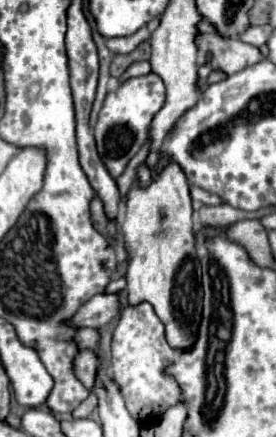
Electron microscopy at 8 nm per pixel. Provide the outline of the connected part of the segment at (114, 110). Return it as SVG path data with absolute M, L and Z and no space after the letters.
M148 73L144 77L132 77L124 81L116 91L106 95L94 127L94 139L100 159L114 179L126 169L128 161L146 143L150 121L154 113L158 113L158 109L164 105L164 97L166 97L166 89L156 73Z

